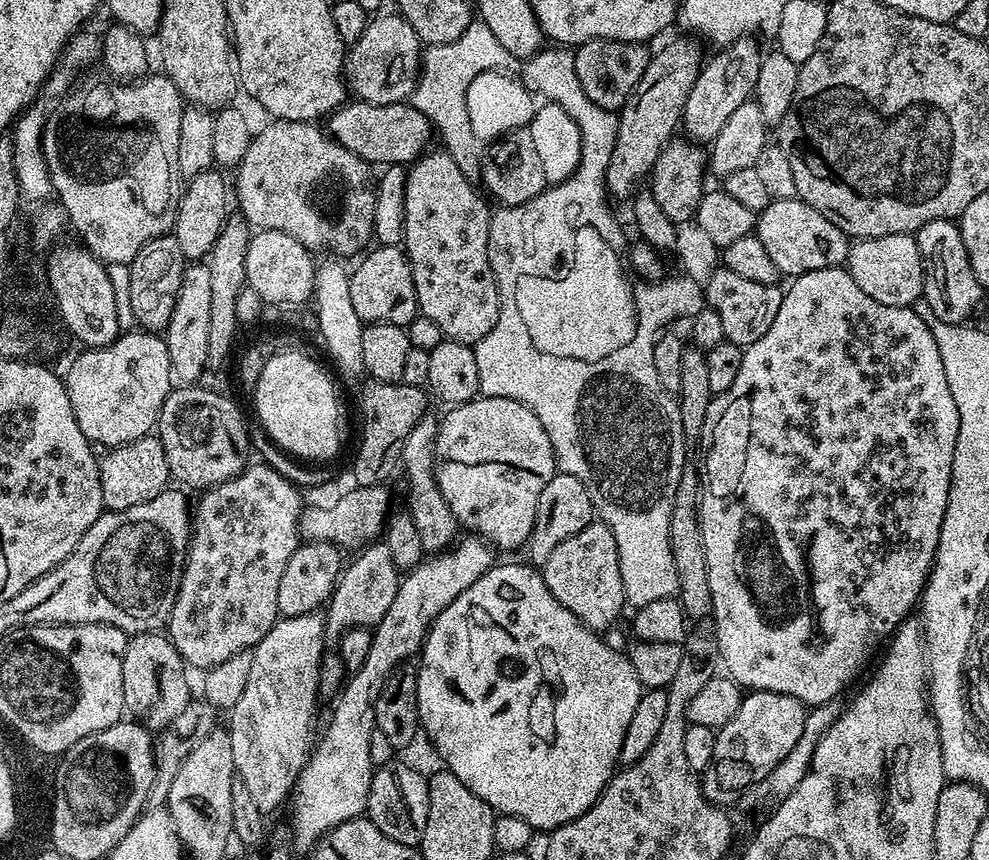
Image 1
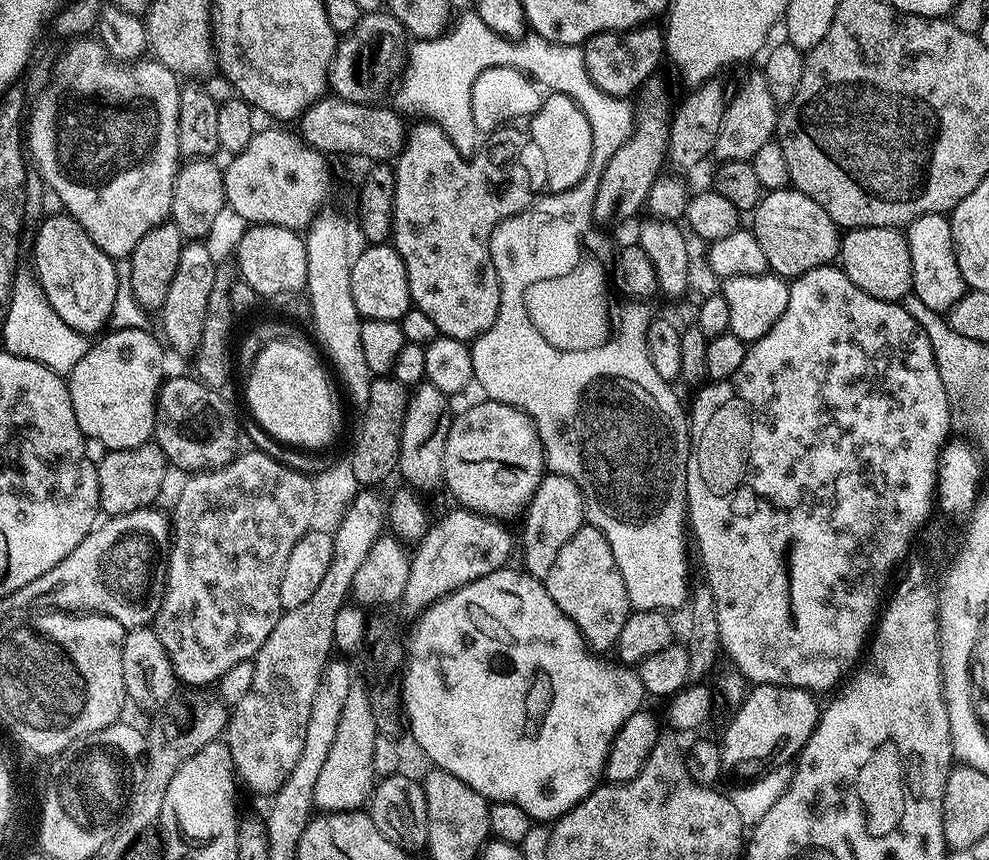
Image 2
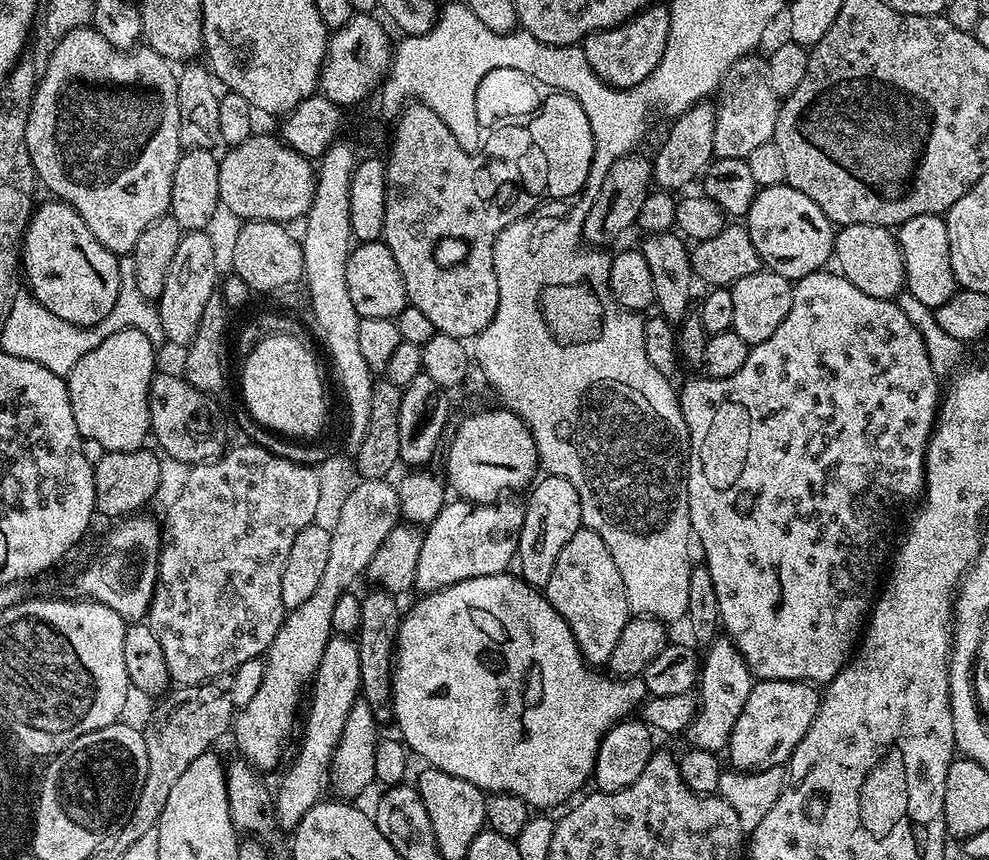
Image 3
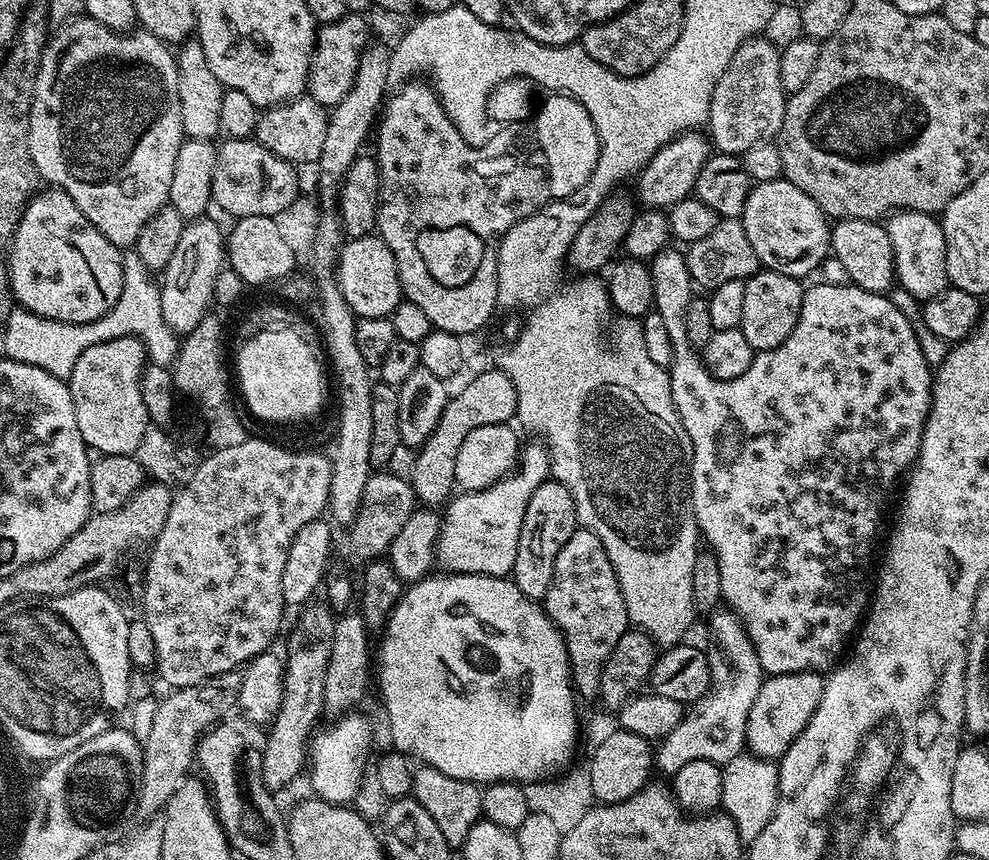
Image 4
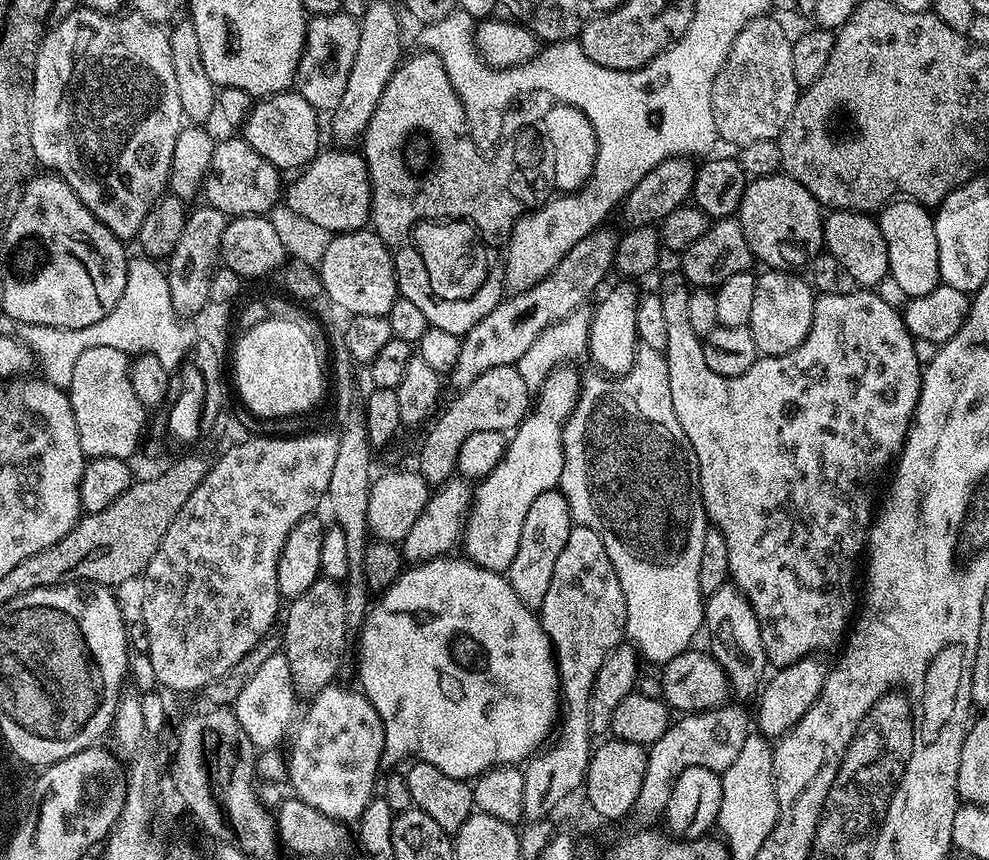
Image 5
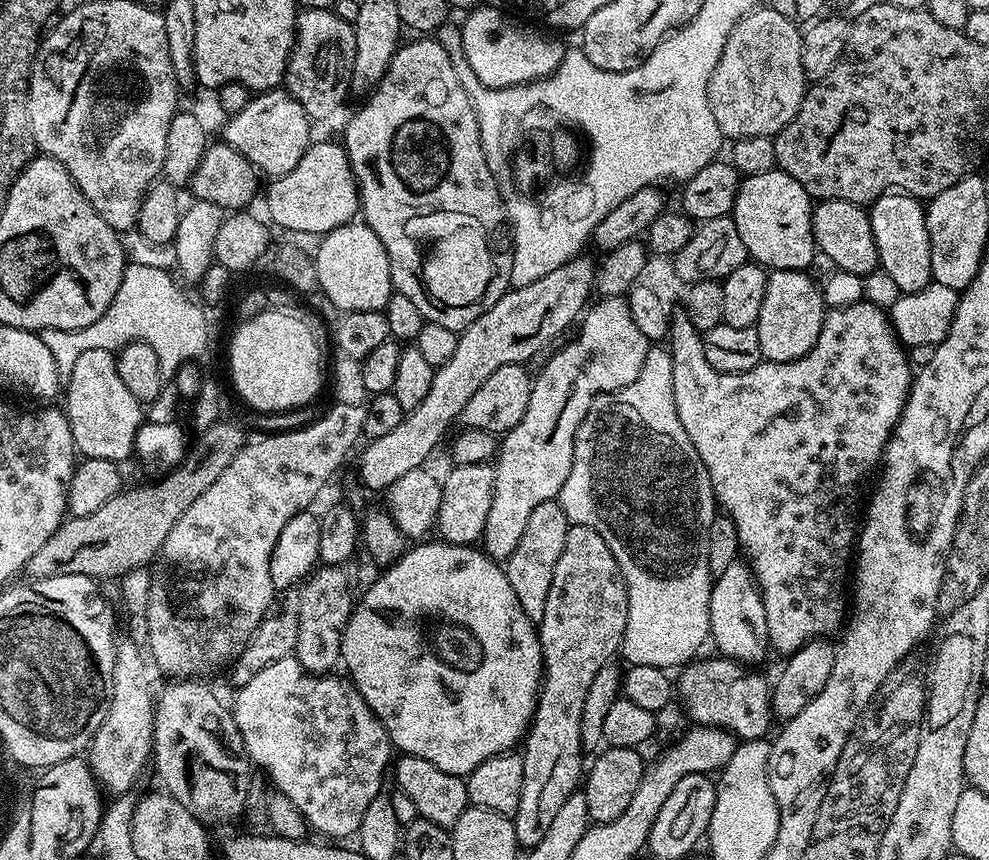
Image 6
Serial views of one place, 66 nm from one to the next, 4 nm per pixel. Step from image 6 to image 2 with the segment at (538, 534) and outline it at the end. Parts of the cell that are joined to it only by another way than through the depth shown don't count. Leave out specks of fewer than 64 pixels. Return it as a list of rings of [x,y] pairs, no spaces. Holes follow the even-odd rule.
[[[545,475],[543,482],[538,486],[538,490],[533,494],[532,500],[523,513],[523,520],[524,533],[518,536],[518,552],[519,555],[520,552],[524,555],[522,568],[523,571],[529,572],[531,576],[542,578],[546,574],[550,574],[550,566],[554,566],[554,558],[558,558],[558,550],[562,550],[562,546],[566,546],[566,542],[570,542],[570,538],[574,538],[574,534],[578,534],[578,530],[585,527],[584,499],[579,487],[574,481],[565,476]]]

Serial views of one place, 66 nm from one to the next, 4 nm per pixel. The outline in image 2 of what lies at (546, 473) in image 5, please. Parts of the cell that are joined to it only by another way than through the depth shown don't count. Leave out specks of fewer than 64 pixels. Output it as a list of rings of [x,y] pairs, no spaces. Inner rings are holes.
[[[457,507],[455,511],[446,513],[438,524],[433,523],[411,553],[410,574],[402,597],[404,612],[411,618],[419,617],[425,608],[462,586],[505,567],[512,552],[514,556],[514,536],[504,529],[507,527],[467,508]]]

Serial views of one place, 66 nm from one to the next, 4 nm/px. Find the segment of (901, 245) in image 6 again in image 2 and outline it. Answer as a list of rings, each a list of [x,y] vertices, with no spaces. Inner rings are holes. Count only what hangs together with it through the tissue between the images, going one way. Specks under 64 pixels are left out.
[[[943,212],[922,214],[922,218],[907,225],[906,235],[912,262],[912,292],[922,298],[930,310],[947,314],[964,297],[966,291],[962,270],[958,268],[956,247],[952,241],[951,219]]]

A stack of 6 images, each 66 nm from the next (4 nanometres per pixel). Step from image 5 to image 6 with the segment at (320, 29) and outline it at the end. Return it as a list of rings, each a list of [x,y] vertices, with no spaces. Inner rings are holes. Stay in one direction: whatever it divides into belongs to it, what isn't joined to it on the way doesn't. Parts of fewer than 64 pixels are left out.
[[[331,8],[303,9],[296,18],[296,41],[284,71],[283,87],[306,110],[313,122],[332,116],[350,93],[352,67],[356,53],[356,29]]]

